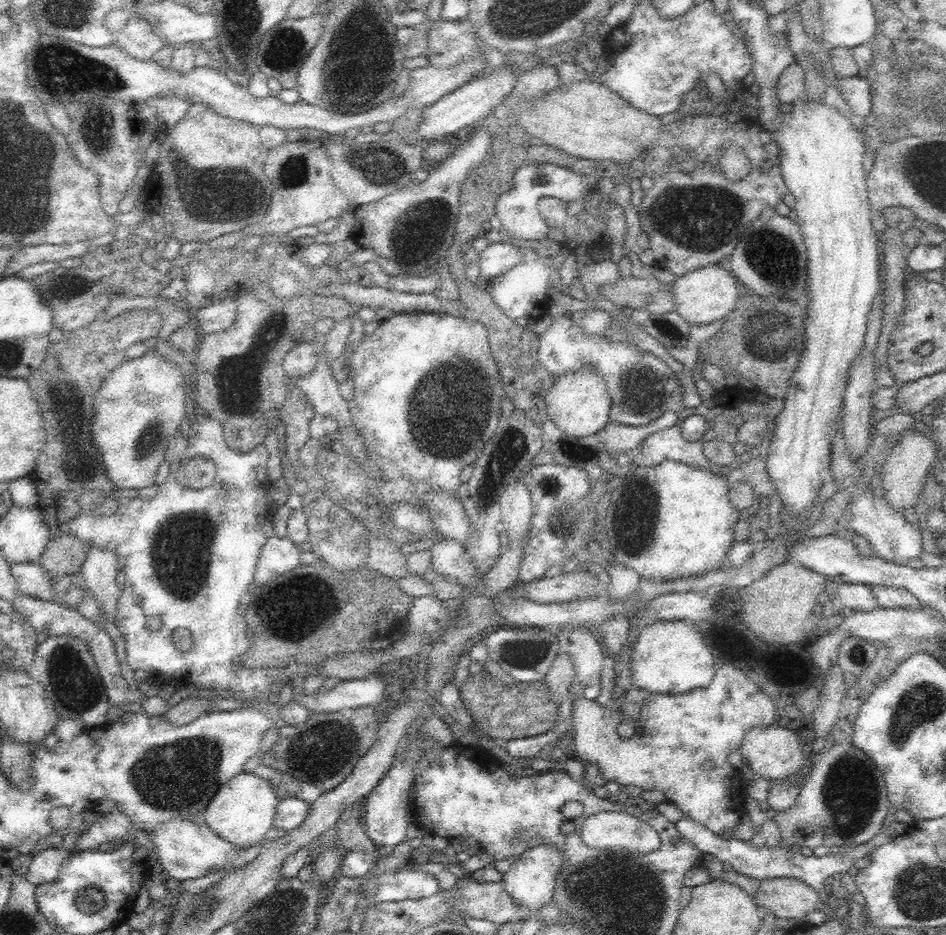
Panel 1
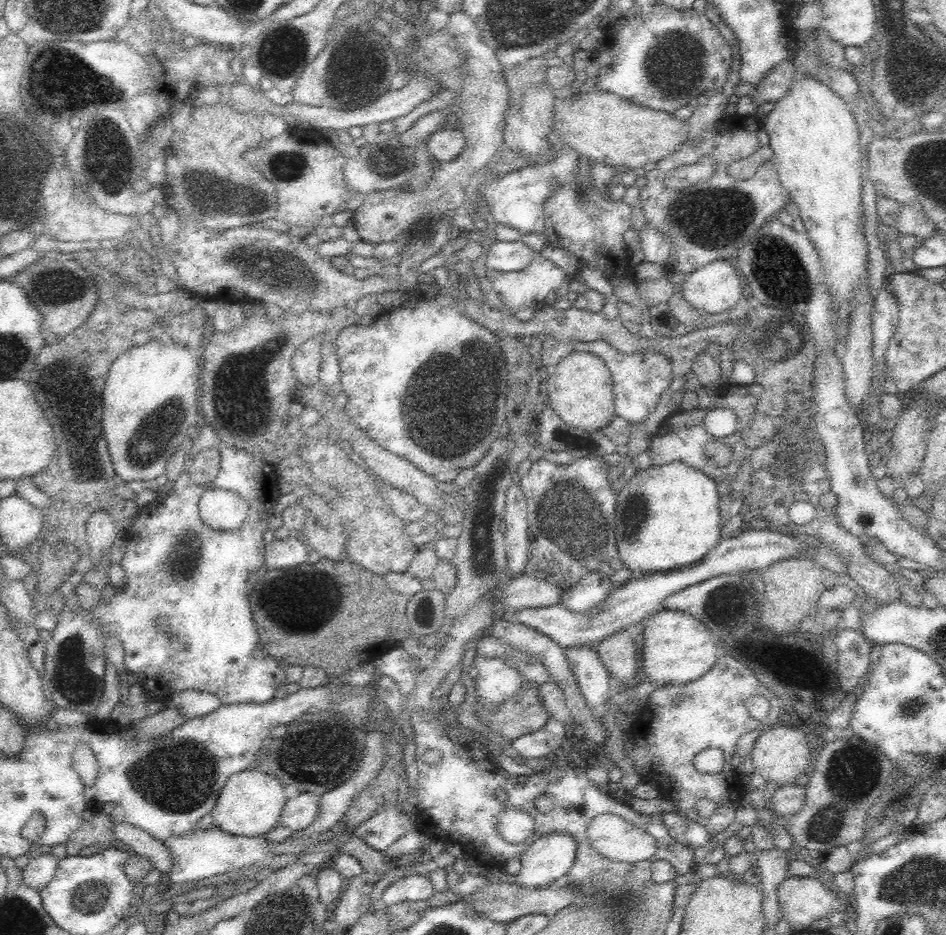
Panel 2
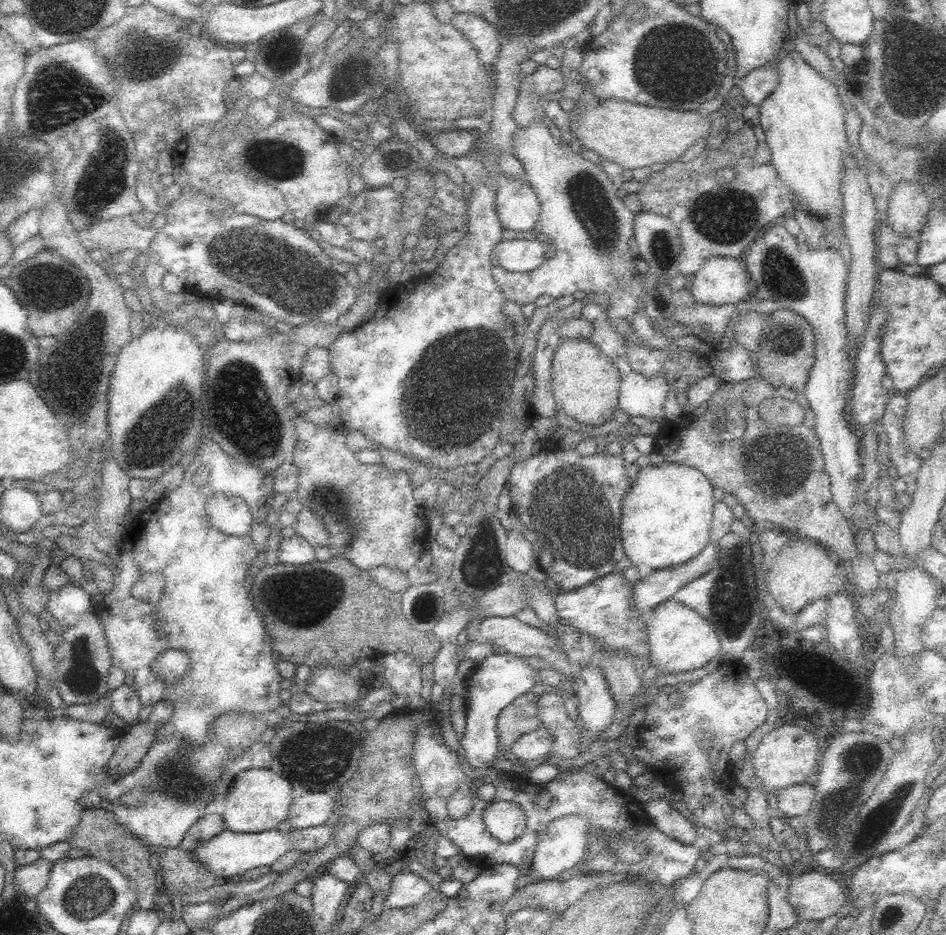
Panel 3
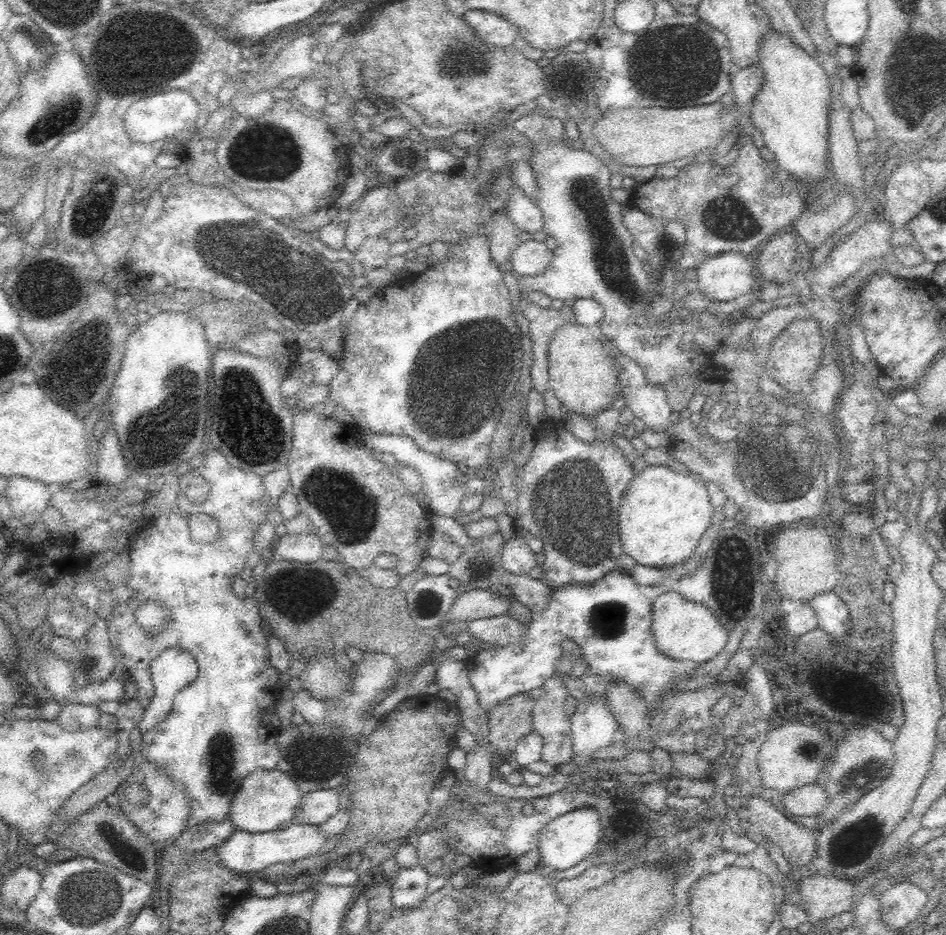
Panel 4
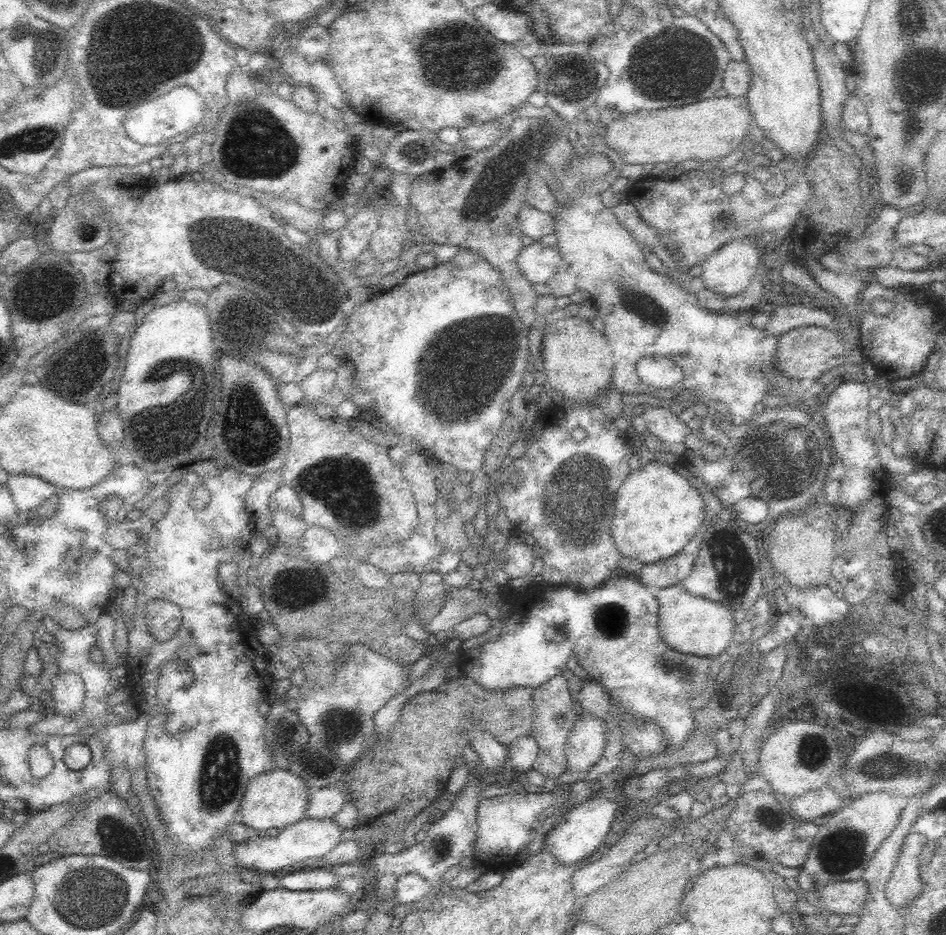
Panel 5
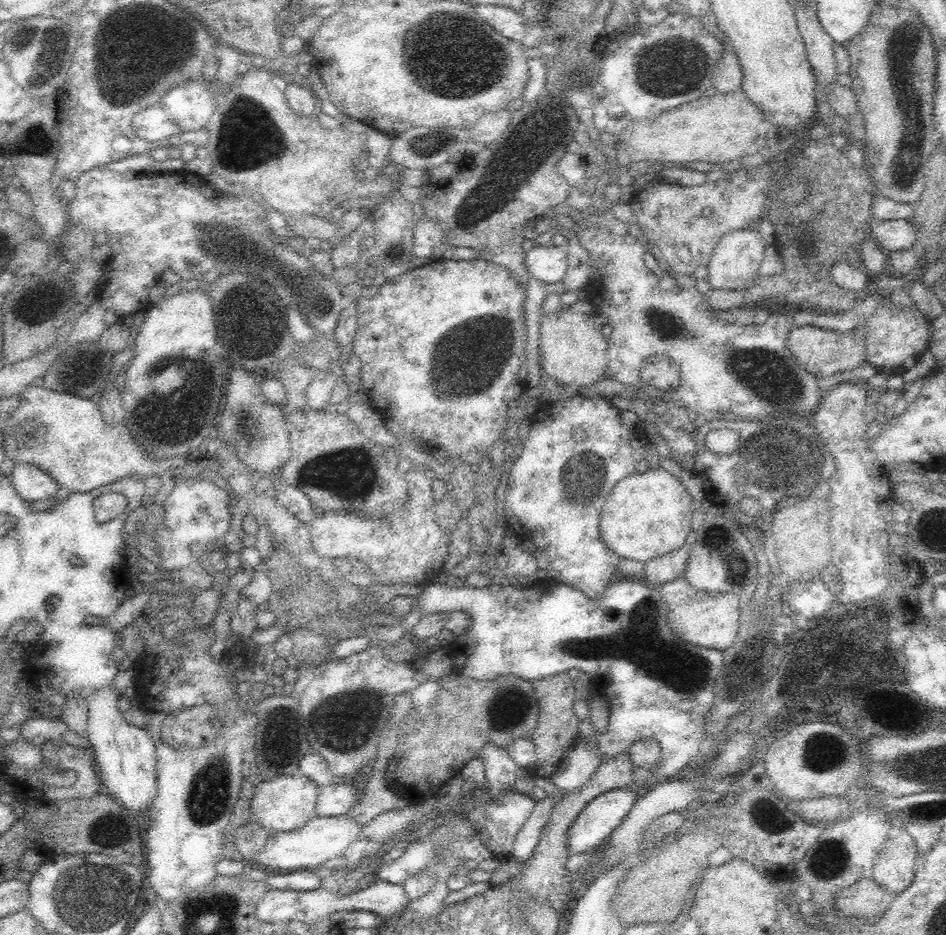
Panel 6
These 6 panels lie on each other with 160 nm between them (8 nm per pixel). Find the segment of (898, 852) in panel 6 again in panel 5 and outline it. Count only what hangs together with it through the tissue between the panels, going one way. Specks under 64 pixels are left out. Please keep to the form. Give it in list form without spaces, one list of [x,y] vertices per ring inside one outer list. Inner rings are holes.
[[[911,831],[900,846],[900,856],[885,886],[885,896],[891,905],[900,910],[909,906],[923,890],[920,881],[919,856],[922,847],[929,843],[922,834]]]

